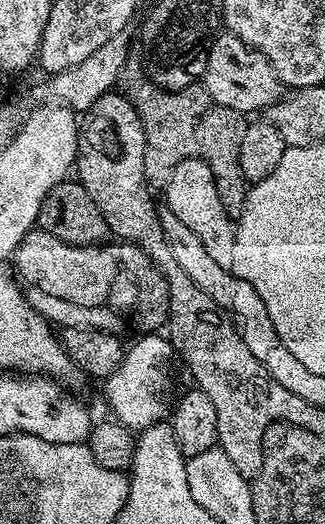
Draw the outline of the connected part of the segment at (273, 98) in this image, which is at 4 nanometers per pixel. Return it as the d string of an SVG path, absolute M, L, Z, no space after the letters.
M225 30L219 31L208 50L200 84L217 104L239 114L258 112L261 108L262 111L268 110L284 95L284 86L276 70L272 70L268 58Z

